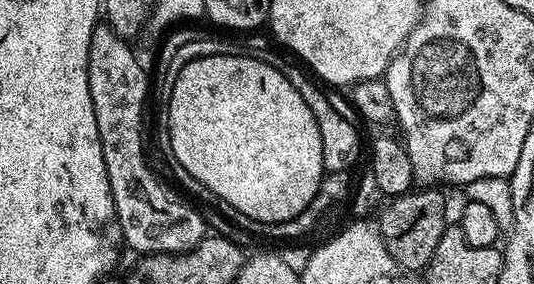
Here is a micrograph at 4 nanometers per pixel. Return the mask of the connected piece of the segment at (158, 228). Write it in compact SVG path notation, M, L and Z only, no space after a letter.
M96 24L87 68L89 95L97 115L101 155L105 155L115 218L119 221L126 248L136 249L136 254L187 253L203 241L203 217L193 206L171 201L162 183L147 170L147 161L143 158L143 104L147 101L149 73L143 70L142 63L127 45L130 44L117 36L110 25Z

